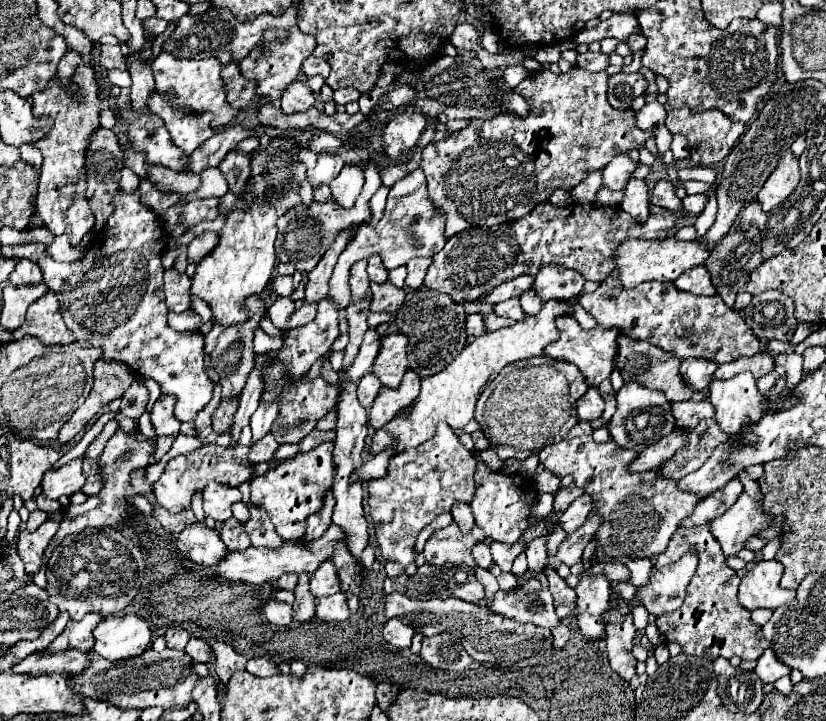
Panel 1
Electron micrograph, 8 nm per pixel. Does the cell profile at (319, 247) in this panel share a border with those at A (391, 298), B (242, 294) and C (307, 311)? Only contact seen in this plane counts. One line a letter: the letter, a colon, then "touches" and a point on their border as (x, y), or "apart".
A: apart
B: touches (277, 229)
C: apart

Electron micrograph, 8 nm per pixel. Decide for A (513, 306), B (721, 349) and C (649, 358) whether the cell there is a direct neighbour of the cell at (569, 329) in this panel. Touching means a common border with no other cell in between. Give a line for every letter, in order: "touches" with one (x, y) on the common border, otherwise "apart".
A: apart
B: touches (610, 326)
C: touches (617, 350)

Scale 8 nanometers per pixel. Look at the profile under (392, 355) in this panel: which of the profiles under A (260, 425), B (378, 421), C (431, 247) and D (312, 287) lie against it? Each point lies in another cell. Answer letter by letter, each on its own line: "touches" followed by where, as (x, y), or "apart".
A: apart
B: touches (400, 384)
C: apart
D: apart

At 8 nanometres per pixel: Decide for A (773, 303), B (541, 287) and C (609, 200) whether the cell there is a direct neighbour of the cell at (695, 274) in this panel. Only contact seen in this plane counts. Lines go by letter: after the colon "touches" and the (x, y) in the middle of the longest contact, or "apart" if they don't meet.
A: apart
B: apart
C: apart

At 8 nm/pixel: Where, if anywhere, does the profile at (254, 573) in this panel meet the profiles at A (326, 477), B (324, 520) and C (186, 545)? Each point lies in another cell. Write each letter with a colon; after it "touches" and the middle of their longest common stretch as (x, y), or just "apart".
A: touches (293, 541)
B: touches (322, 534)
C: touches (219, 562)

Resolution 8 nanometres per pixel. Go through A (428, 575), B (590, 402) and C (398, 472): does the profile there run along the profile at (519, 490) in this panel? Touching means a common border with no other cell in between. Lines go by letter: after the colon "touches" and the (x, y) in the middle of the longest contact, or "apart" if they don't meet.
A: apart
B: apart
C: touches (473, 480)

